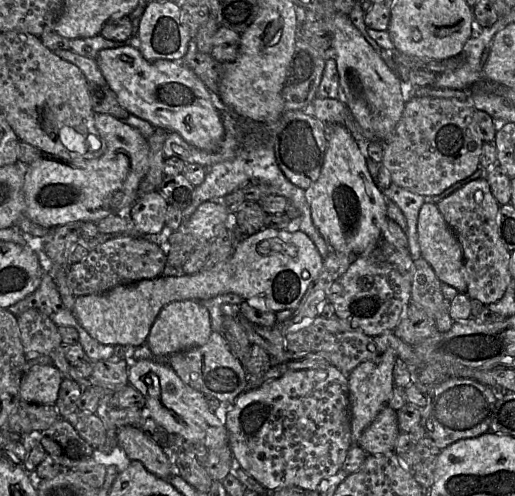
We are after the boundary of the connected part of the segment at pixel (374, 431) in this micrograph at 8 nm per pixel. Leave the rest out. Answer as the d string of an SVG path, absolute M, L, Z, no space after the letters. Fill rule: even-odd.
M385 406L364 430L357 445L368 455L395 453L395 443L400 433L397 412Z

